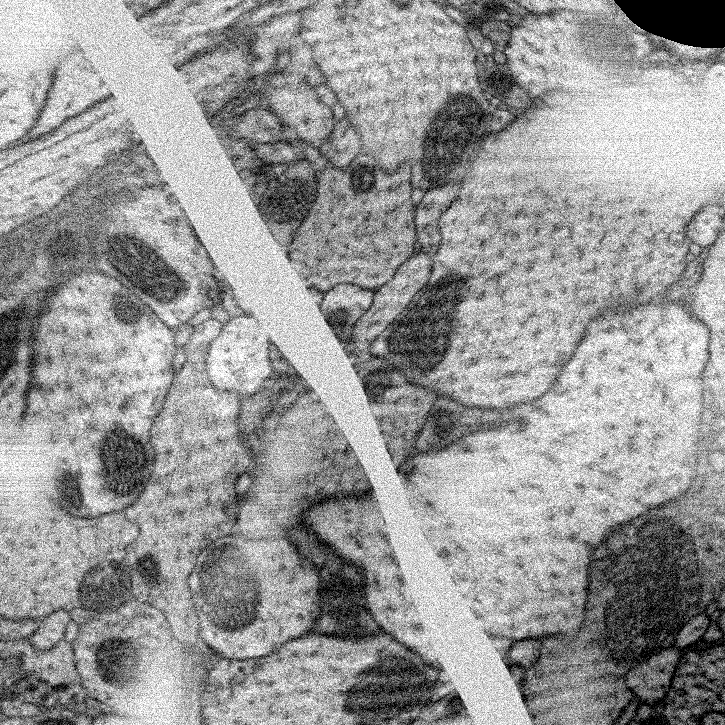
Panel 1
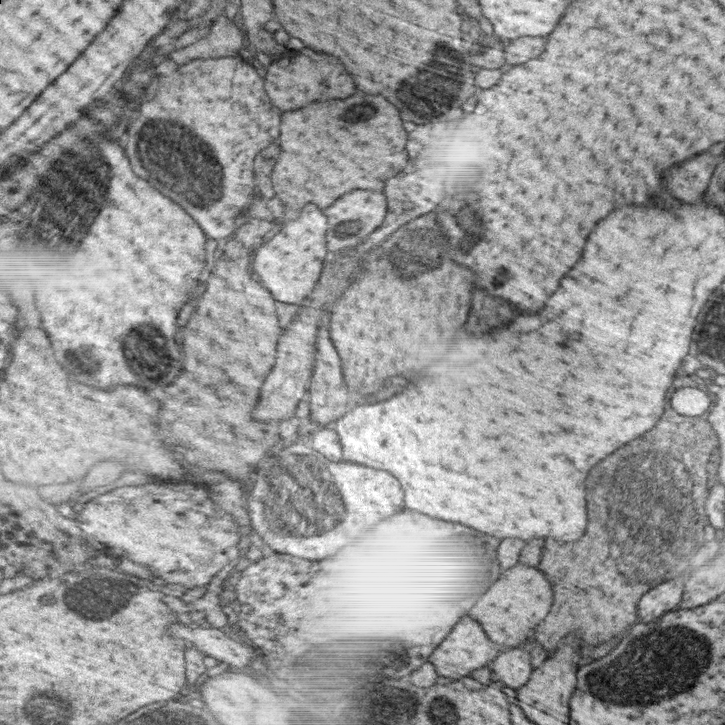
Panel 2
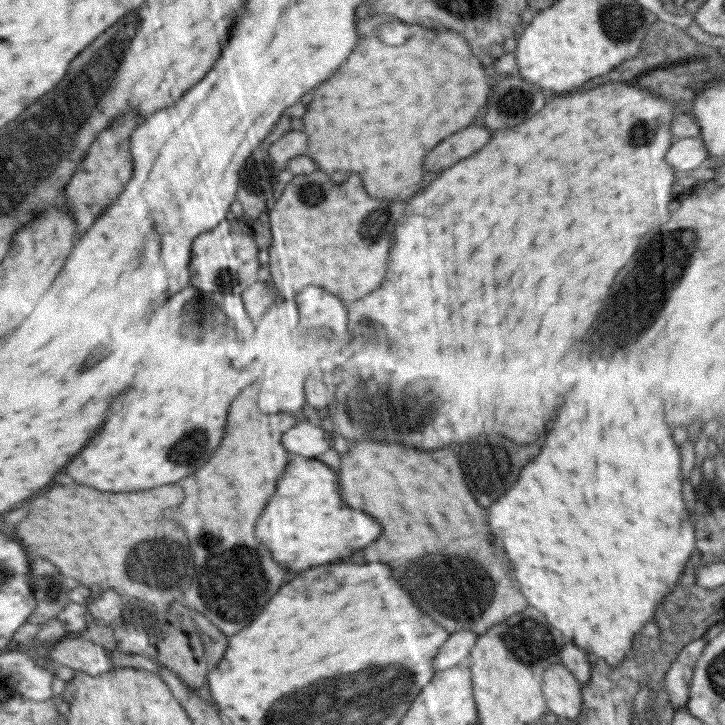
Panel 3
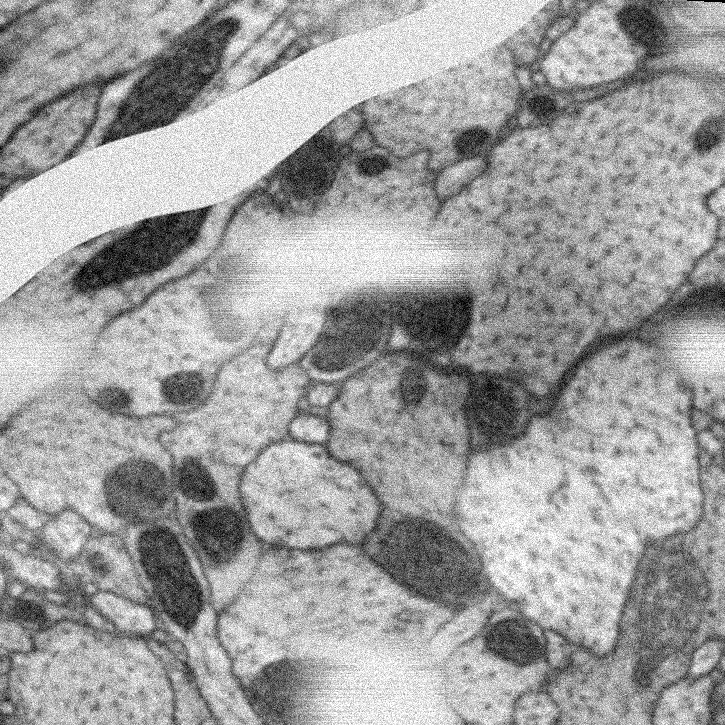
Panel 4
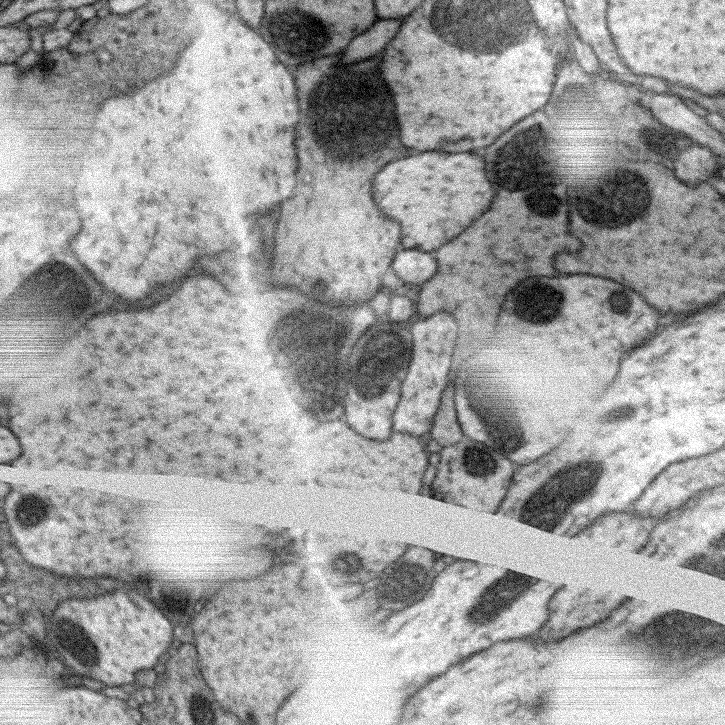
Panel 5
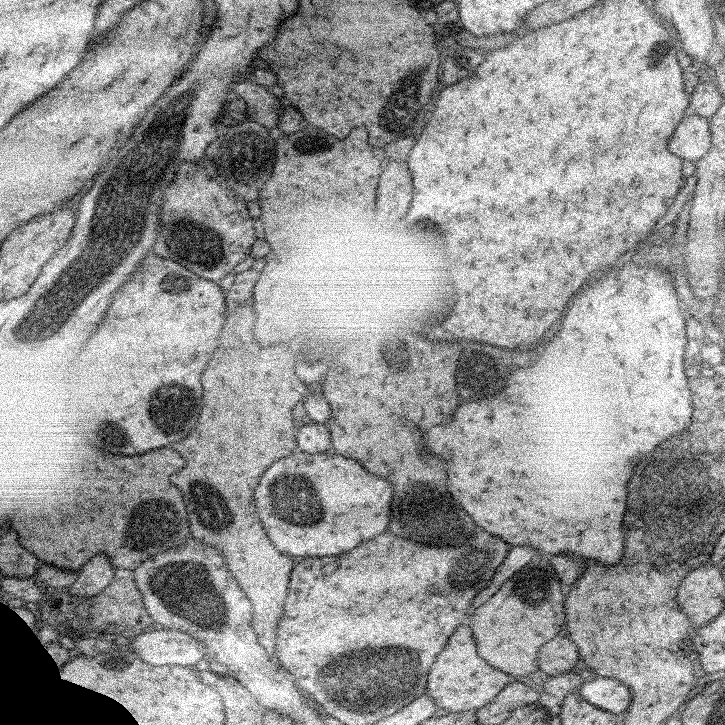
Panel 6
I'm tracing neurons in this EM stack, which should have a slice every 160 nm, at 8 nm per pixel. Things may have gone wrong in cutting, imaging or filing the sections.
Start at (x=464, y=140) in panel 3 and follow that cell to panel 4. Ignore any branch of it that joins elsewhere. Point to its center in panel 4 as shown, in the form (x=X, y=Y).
(x=455, y=176)

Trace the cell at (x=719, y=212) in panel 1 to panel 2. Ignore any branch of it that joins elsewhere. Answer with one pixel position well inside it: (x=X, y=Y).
(x=689, y=181)

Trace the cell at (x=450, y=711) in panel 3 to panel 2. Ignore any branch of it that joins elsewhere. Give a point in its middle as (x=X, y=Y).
(x=467, y=647)

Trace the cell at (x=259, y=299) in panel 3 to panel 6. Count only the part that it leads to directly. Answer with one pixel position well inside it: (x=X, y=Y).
(x=250, y=392)

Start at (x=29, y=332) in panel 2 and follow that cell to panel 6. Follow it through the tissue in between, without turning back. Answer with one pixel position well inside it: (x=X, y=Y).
(x=82, y=502)

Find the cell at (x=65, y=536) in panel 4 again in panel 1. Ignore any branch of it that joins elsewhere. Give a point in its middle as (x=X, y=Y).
(x=52, y=631)

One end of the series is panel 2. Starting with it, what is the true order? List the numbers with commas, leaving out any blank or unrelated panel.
2, 1, 6, 4, 5, 3

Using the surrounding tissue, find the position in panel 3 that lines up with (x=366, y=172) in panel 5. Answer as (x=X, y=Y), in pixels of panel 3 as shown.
(x=401, y=530)

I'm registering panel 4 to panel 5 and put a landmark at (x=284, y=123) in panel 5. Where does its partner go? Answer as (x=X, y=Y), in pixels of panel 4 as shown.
(x=500, y=563)

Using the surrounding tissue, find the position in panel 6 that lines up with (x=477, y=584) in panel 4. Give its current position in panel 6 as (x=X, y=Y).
(x=486, y=548)

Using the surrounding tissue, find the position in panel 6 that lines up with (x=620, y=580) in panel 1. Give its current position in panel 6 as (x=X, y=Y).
(x=643, y=487)

